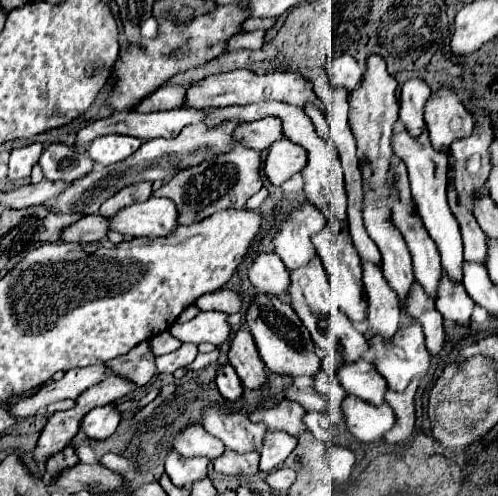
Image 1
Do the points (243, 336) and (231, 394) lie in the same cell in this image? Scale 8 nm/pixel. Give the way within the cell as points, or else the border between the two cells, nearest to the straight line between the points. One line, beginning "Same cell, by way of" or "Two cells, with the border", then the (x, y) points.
Two cells, with the border (230, 363), (234, 367), (234, 370), (236, 370), (238, 378), (240, 379), (240, 382), (242, 382), (242, 386), (244, 388)

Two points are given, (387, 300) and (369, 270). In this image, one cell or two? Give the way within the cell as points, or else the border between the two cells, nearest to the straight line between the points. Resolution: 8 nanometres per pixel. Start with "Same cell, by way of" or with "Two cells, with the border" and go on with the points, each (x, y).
Same cell, by way of (378, 285)

